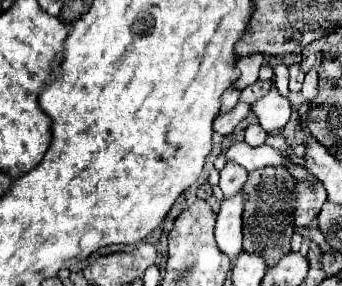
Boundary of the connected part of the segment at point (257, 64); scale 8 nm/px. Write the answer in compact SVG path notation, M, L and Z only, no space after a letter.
M249 54L249 56L237 60L237 68L241 70L239 80L235 82L235 88L237 88L237 90L243 90L245 86L257 82L257 78L259 78L259 68L261 68L263 60L265 60L263 54Z

